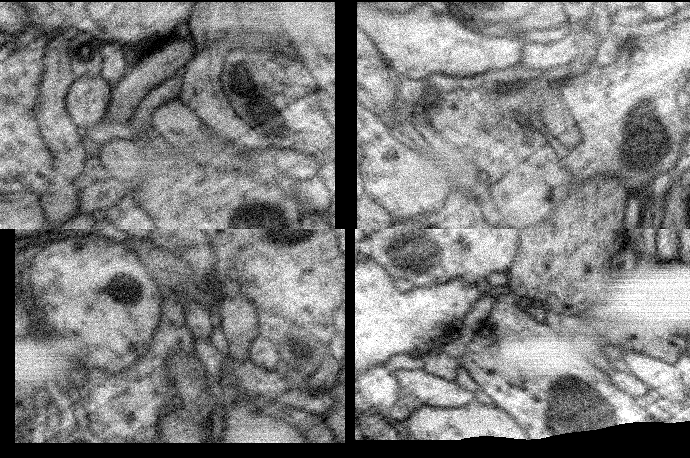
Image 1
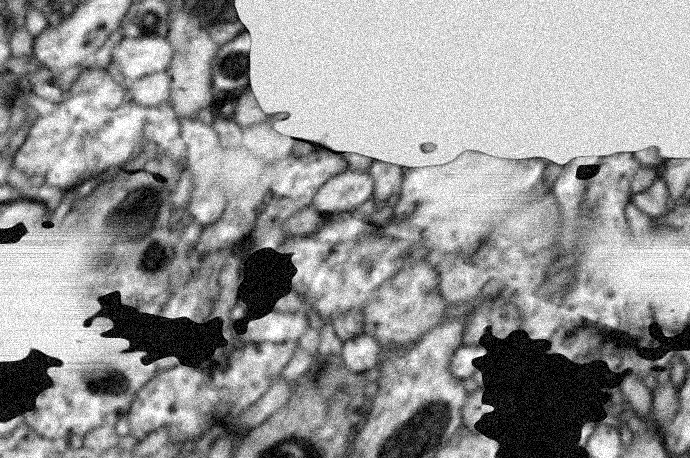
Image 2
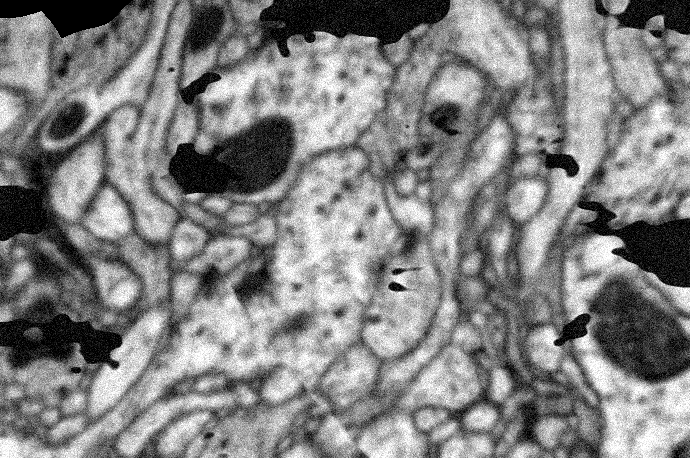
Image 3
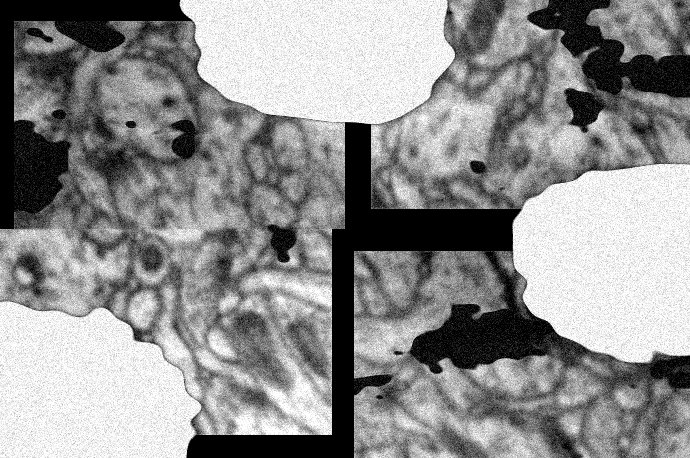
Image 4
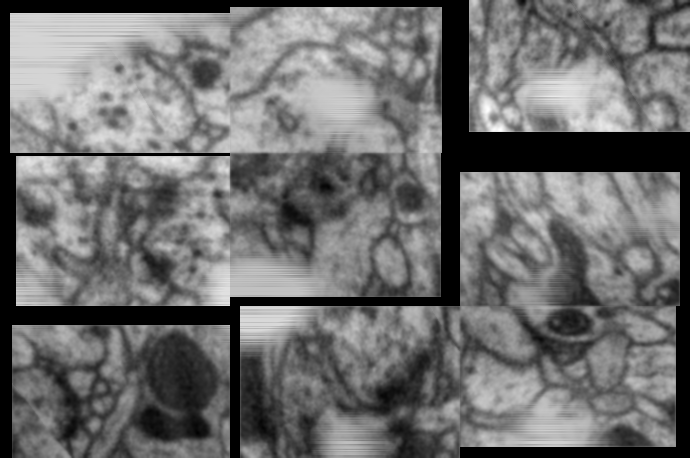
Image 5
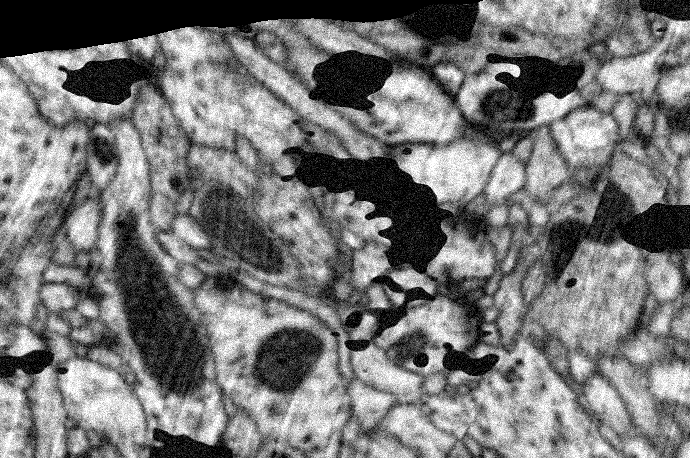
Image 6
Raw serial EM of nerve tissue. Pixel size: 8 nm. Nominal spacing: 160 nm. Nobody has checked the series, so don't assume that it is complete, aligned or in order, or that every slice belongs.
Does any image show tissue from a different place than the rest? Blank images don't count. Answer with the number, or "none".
none

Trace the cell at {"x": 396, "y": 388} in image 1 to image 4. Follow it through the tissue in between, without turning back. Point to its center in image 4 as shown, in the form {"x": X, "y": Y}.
{"x": 410, "y": 202}

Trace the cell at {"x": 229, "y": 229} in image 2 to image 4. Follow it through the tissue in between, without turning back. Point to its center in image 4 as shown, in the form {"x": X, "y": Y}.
{"x": 528, "y": 447}

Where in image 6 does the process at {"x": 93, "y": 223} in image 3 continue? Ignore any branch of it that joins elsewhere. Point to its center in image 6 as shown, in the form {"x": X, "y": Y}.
{"x": 455, "y": 169}

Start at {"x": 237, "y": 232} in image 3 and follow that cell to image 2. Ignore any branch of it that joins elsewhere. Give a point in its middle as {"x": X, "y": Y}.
{"x": 386, "y": 173}

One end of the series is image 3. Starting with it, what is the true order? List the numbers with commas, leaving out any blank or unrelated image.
3, 2, 5, 6, 4, 1

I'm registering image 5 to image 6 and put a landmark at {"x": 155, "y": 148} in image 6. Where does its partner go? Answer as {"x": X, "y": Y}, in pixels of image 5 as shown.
{"x": 502, "y": 33}

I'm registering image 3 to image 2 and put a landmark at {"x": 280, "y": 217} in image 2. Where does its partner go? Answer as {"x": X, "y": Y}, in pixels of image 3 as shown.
{"x": 191, "y": 281}

